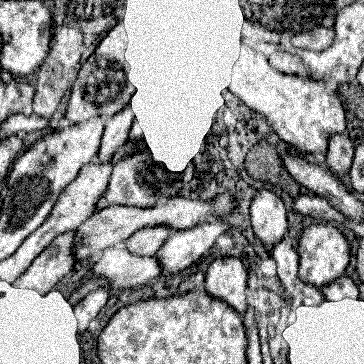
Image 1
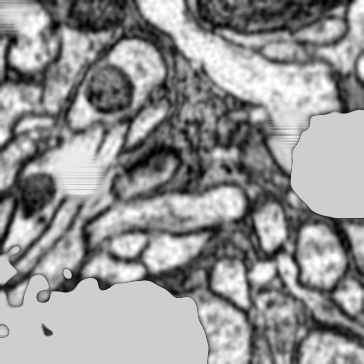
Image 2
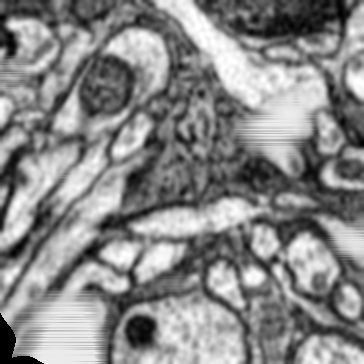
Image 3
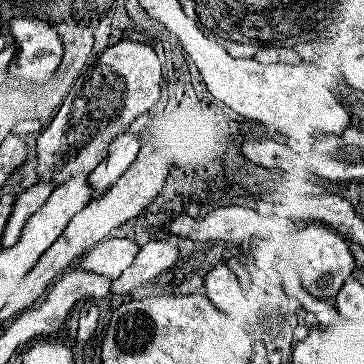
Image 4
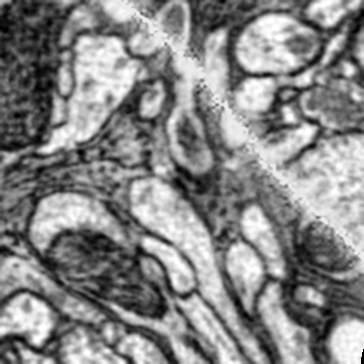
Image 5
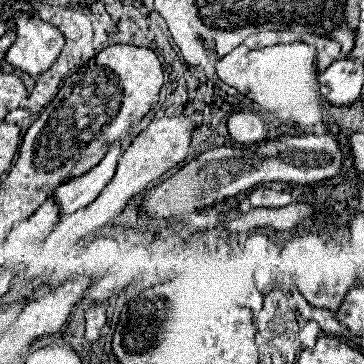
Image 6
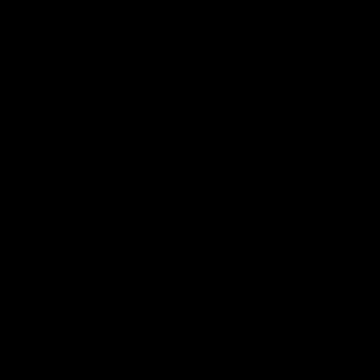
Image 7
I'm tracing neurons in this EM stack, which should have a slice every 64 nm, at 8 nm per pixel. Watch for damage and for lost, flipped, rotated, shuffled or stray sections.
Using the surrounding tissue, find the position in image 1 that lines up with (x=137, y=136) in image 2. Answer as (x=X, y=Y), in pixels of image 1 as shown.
(x=131, y=146)

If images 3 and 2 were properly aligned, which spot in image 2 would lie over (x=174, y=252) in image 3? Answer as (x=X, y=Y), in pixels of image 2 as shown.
(x=175, y=247)

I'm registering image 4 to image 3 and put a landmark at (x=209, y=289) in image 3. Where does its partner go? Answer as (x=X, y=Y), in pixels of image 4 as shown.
(x=207, y=295)

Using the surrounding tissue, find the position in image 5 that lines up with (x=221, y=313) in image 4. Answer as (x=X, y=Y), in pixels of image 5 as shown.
(x=305, y=153)

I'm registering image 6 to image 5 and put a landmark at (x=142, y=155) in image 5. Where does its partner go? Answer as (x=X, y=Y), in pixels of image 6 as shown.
(x=199, y=132)

